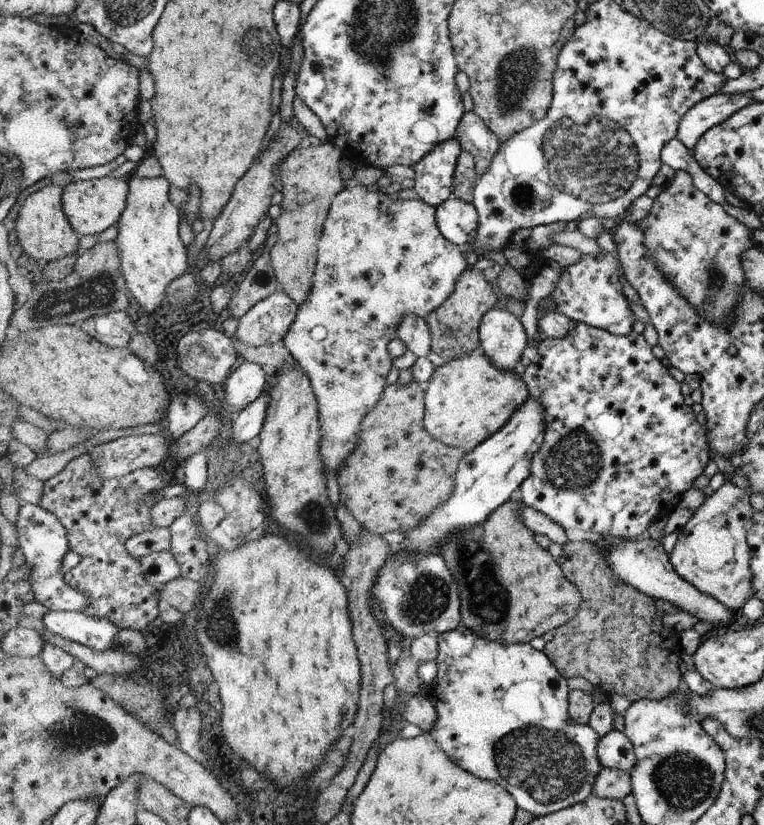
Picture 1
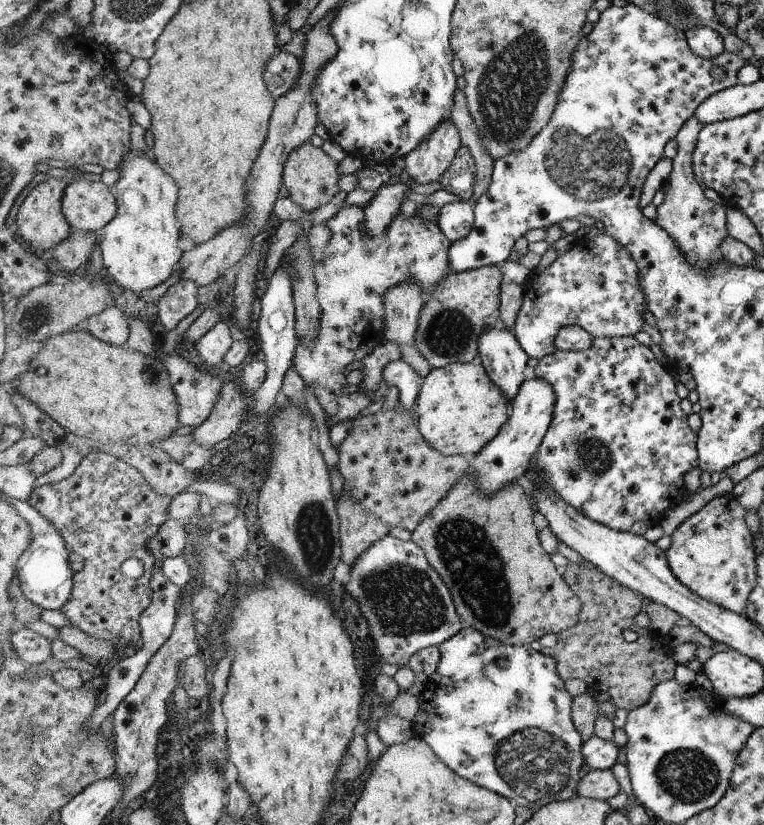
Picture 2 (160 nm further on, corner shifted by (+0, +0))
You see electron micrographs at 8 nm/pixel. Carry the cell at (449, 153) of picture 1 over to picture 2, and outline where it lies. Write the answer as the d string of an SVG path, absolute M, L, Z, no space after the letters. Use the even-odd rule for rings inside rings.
M450 120L442 121L426 141L405 156L405 170L418 184L443 181L462 146L461 133Z

